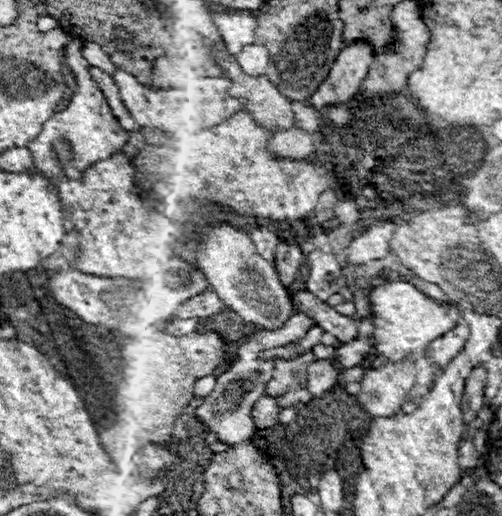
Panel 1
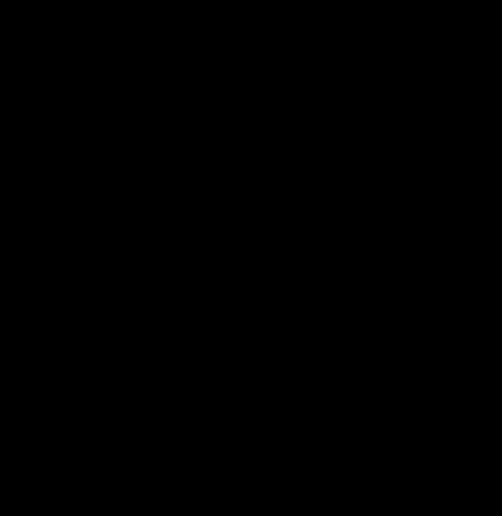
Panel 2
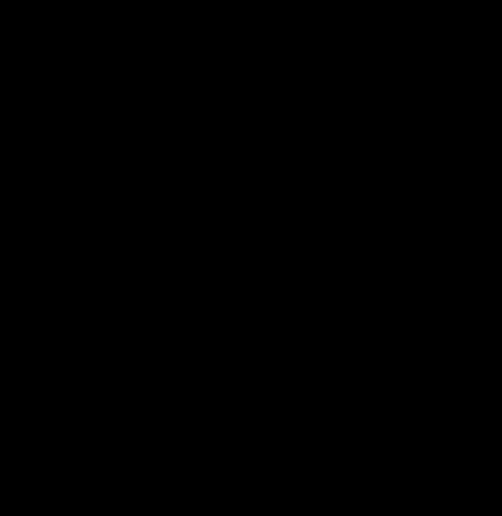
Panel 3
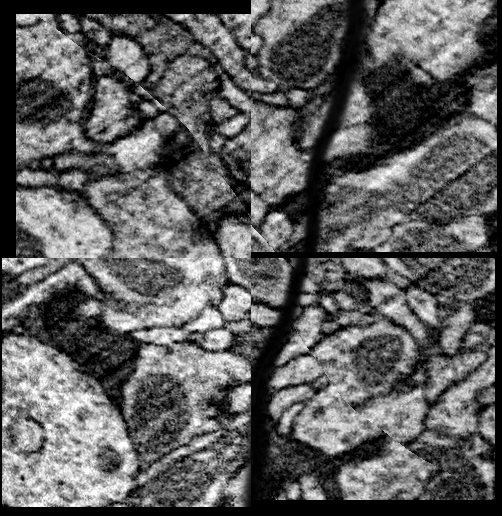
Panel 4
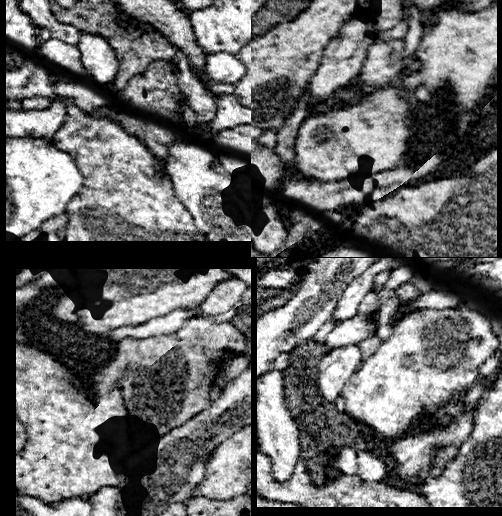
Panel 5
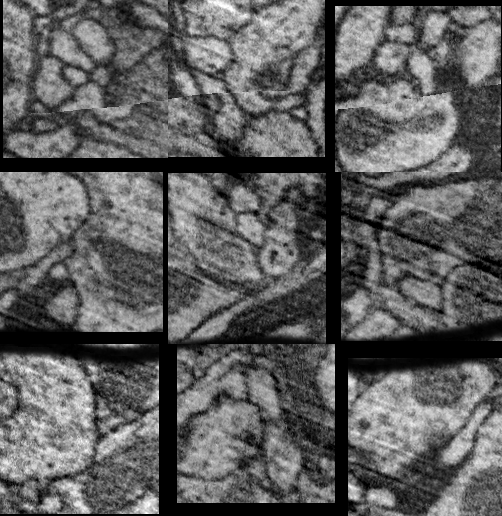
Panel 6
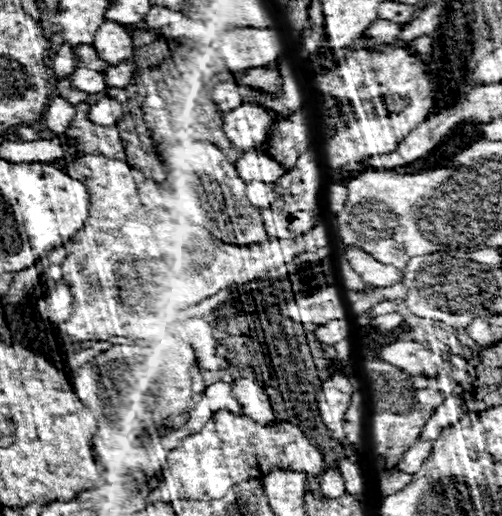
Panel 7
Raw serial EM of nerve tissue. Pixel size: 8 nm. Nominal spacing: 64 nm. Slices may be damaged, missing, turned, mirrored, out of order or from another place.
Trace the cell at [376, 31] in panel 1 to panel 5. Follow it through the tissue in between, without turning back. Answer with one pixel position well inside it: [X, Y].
[388, 4]

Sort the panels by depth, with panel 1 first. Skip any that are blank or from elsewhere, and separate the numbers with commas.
1, 4, 5, 6, 7

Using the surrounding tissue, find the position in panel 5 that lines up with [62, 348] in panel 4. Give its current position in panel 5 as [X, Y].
[45, 349]

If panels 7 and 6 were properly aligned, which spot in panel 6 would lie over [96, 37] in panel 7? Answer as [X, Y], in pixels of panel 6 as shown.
[75, 29]

